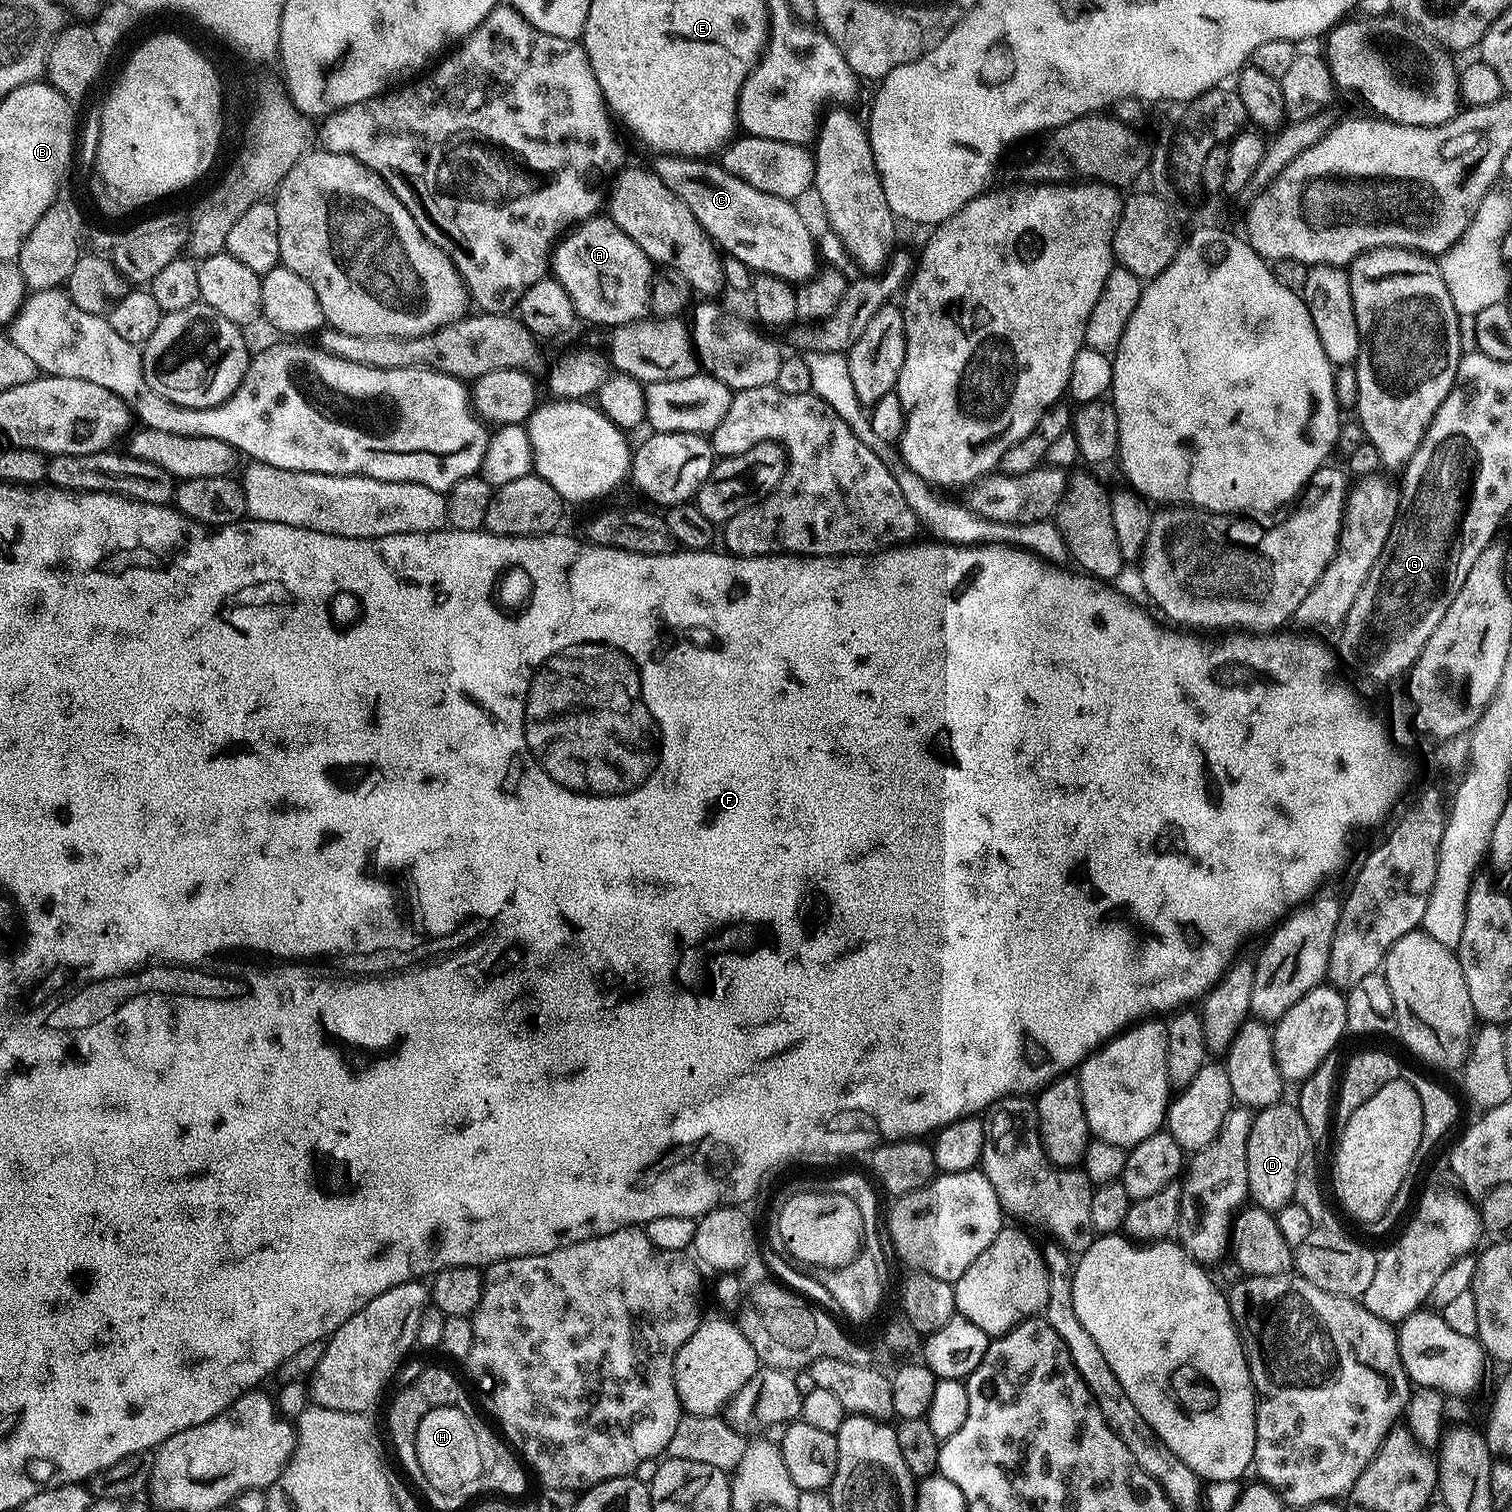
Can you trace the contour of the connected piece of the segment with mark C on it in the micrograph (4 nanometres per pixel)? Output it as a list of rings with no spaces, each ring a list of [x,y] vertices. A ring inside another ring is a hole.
[[[672,156],[661,161],[654,168],[655,176],[690,206],[694,218],[698,218],[714,245],[738,258],[738,262],[751,268],[753,273],[802,282],[817,267],[812,236],[793,201],[754,190],[754,186],[742,182],[719,163],[708,164],[712,162],[687,156]]]

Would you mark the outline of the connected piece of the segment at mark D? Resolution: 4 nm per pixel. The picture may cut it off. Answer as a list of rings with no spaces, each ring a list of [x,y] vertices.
[[[1281,1102],[1259,1109],[1253,1115],[1250,1142],[1246,1142],[1246,1174],[1248,1194],[1255,1207],[1265,1208],[1275,1214],[1293,1203],[1298,1182],[1298,1162],[1302,1158],[1302,1146],[1305,1143],[1302,1114],[1295,1103]]]

